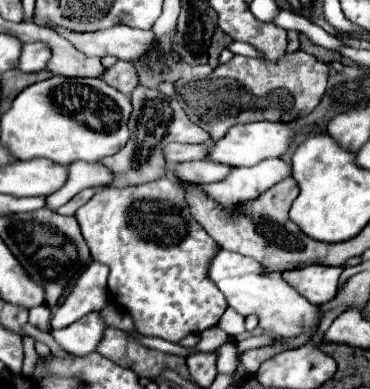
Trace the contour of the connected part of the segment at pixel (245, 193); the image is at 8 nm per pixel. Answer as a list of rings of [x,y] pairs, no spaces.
[[[274,158],[264,160],[250,168],[234,168],[230,176],[222,182],[202,184],[202,188],[214,196],[226,210],[232,210],[242,200],[254,200],[274,184],[292,176],[292,168],[288,162]]]

